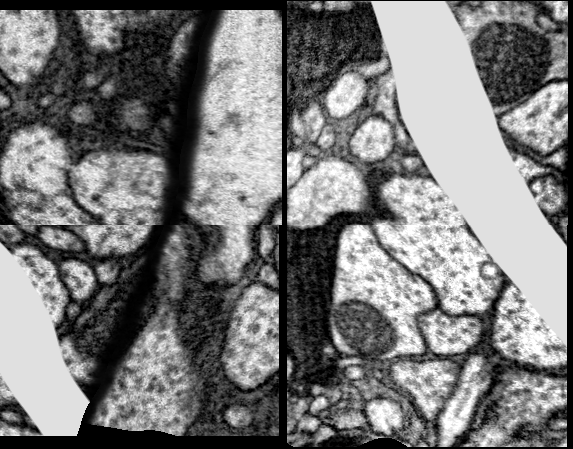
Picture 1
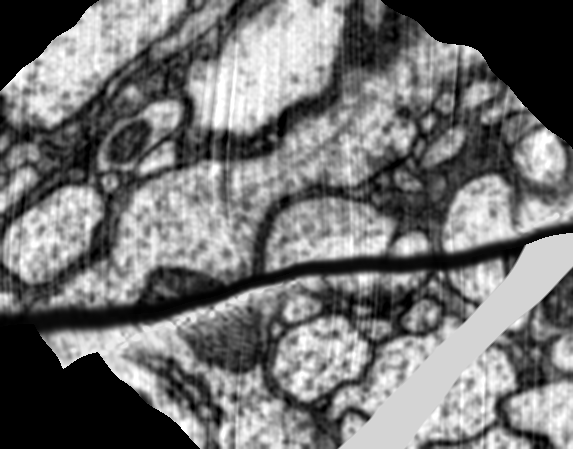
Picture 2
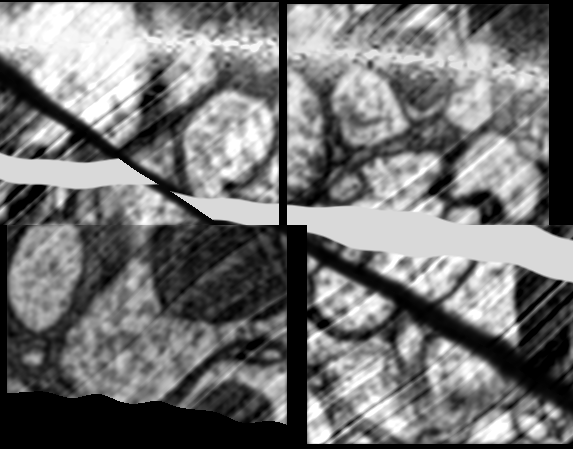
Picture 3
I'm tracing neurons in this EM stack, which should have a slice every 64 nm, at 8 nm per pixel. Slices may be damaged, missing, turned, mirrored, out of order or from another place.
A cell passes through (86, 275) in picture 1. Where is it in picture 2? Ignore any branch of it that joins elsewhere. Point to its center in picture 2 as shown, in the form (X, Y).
(298, 307)

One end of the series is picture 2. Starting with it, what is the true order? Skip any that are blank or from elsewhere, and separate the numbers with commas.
2, 3, 1

